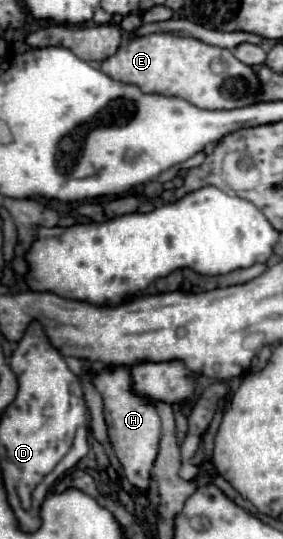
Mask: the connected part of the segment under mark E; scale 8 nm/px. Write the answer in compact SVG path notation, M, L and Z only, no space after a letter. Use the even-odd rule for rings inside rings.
M154 33L154 35L146 35L146 37L136 37L130 39L126 45L122 45L112 57L108 57L106 61L102 61L102 71L108 77L114 77L114 81L122 81L128 85L138 85L144 93L158 93L158 95L166 95L166 97L182 97L186 101L190 101L194 107L200 109L240 109L240 107L248 107L258 103L258 93L262 89L262 83L256 75L256 71L238 61L230 49L218 49L214 45L206 45L198 39L192 37L174 37L170 33ZM222 57L228 63L226 73L216 75L210 69L210 61Z

